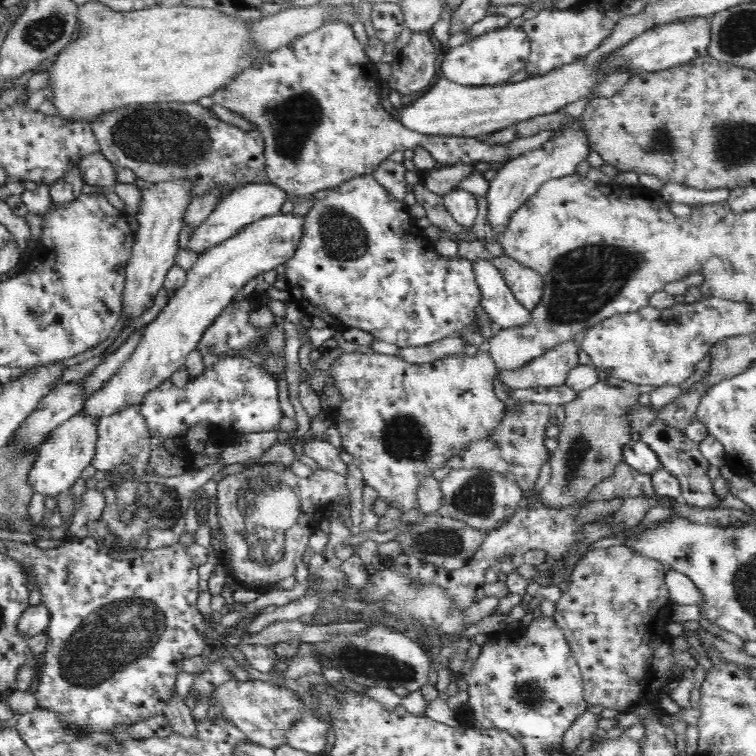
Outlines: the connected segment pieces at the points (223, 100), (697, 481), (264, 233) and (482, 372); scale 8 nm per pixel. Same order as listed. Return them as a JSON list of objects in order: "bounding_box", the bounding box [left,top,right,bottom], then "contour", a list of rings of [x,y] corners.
[{"bounding_box":[212,21,556,197],"contour":[[[332,21],[294,38],[286,46],[265,56],[257,65],[244,68],[212,95],[213,104],[220,104],[240,115],[262,133],[266,141],[265,171],[268,181],[287,196],[308,197],[320,190],[341,186],[352,178],[371,175],[394,151],[404,153],[405,150],[422,148],[430,152],[437,162],[450,166],[475,163],[489,167],[516,159],[556,136],[552,134],[554,130],[547,129],[535,136],[518,137],[507,145],[488,146],[476,137],[424,135],[407,130],[382,106],[380,88],[383,82],[364,48],[356,39],[352,24]]]},{"bounding_box":[640,417,722,509],"contour":[[[658,417],[640,433],[640,440],[656,452],[662,467],[680,481],[681,497],[685,502],[703,509],[717,509],[720,506],[722,498],[718,498],[713,481],[708,477],[709,460],[702,454],[699,443],[686,436],[685,429],[664,425]]]},{"bounding_box":[82,212,304,422],"contour":[[[280,212],[247,224],[234,236],[199,256],[196,264],[187,271],[186,282],[176,290],[159,315],[143,326],[134,352],[126,362],[122,362],[122,366],[118,366],[114,376],[102,384],[102,388],[94,390],[86,399],[82,415],[94,417],[98,422],[132,406],[140,407],[146,393],[158,388],[185,364],[186,356],[197,348],[206,328],[247,282],[275,270],[294,256],[302,236],[302,226],[304,217]]]},{"bounding_box":[327,349,507,514],"contour":[[[478,349],[476,354],[471,357],[461,356],[459,354],[450,354],[446,358],[440,358],[434,360],[434,362],[414,364],[402,360],[400,355],[393,356],[390,354],[379,354],[373,351],[371,354],[364,354],[360,351],[352,353],[342,353],[335,358],[329,374],[332,375],[336,386],[340,386],[340,391],[344,396],[344,402],[338,406],[336,409],[327,410],[341,436],[341,446],[346,450],[348,454],[353,456],[353,462],[362,470],[363,482],[374,488],[379,494],[379,498],[384,499],[389,502],[391,506],[394,506],[404,514],[408,510],[418,510],[422,508],[421,503],[418,500],[418,489],[421,482],[426,477],[432,477],[432,472],[438,470],[438,468],[444,468],[450,457],[454,456],[456,452],[462,450],[469,442],[474,442],[474,440],[488,438],[489,434],[498,426],[498,423],[502,420],[504,416],[504,410],[507,408],[505,406],[506,401],[502,401],[496,397],[496,391],[494,388],[494,378],[499,372],[494,359],[490,356],[489,351],[486,349]]]}]

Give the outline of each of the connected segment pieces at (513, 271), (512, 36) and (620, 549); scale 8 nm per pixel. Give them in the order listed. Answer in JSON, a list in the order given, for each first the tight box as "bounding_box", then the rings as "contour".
[{"bounding_box":[490,255,544,310],"contour":[[[505,255],[492,258],[490,261],[498,268],[522,306],[528,310],[538,306],[544,292],[541,274]]]},{"bounding_box":[438,24,531,85],"contour":[[[512,24],[468,39],[455,48],[444,51],[438,63],[438,73],[459,85],[500,85],[525,68],[531,52],[530,41],[521,27]]]},{"bounding_box":[554,545,680,714],"contour":[[[626,545],[588,550],[574,565],[568,589],[555,605],[554,619],[578,661],[585,699],[589,704],[622,713],[654,708],[657,714],[665,714],[659,707],[659,699],[667,692],[666,684],[677,680],[670,671],[680,666],[672,656],[672,637],[666,629],[674,603],[665,583],[665,574],[666,567],[658,559],[638,554]]]}]

